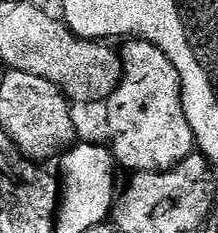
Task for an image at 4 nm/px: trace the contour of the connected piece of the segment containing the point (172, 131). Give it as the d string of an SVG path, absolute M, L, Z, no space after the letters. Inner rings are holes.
M132 38L121 47L123 60L123 76L119 88L107 100L109 126L113 135L109 146L114 154L116 164L120 168L128 167L128 172L170 171L171 168L196 150L195 138L191 132L189 121L183 108L183 86L179 80L173 61L155 43L146 43L144 39Z

